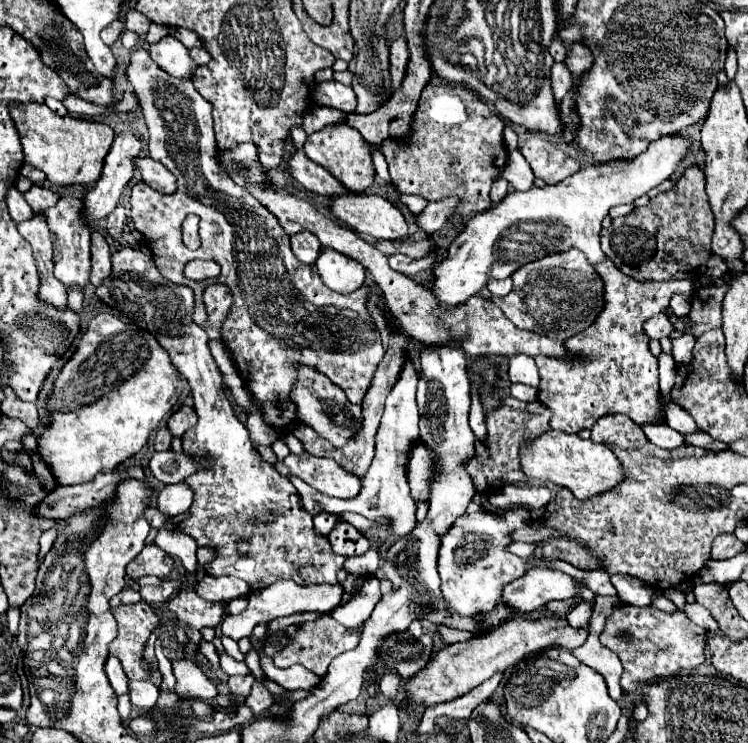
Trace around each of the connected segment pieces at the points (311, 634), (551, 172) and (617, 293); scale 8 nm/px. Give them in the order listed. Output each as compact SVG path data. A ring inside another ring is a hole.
M322 617L320 621L314 621L314 623L302 623L300 633L290 641L290 645L286 649L282 649L280 653L276 653L274 665L286 669L286 667L292 667L298 663L298 665L304 665L306 669L310 669L312 673L324 677L330 661L336 655L340 655L348 649L354 649L354 647L356 647L356 633L348 633L348 629L344 625L340 625L338 621L334 621L332 617Z
M533 134L520 151L531 169L534 169L534 175L548 185L556 185L580 171L580 163L576 159L572 159L538 134Z
M606 261L604 265L596 265L598 273L604 277L604 299L606 307L604 313L592 323L584 333L578 333L564 341L564 349L572 357L546 357L536 355L534 361L540 371L540 385L538 385L538 399L554 413L550 419L550 427L564 433L578 433L582 429L592 429L592 425L608 413L624 413L628 415L636 425L664 423L664 413L660 409L660 387L658 387L658 357L650 351L650 339L644 333L642 325L650 317L664 311L664 307L670 303L670 297L674 293L692 295L696 291L694 281L656 281L656 283L640 283L632 277L624 277L620 269L612 265L612 261Z

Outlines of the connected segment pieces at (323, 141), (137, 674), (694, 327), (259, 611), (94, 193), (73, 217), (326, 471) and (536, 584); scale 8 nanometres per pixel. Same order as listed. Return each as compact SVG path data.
M328 125L312 135L308 135L304 143L304 153L318 165L322 165L328 173L332 173L350 193L364 193L374 183L374 165L364 137L350 125Z
M140 601L114 607L112 615L118 621L118 637L110 643L110 655L120 659L130 679L152 679L154 685L160 685L160 673L148 673L142 659L146 639L160 625L160 619L154 615L152 607Z
M728 283L724 285L708 285L698 289L692 295L692 309L686 317L678 317L670 307L666 307L666 313L672 321L672 327L676 331L688 331L694 337L704 335L710 329L718 329L722 325L722 299L726 291L730 289Z
M280 581L280 583L271 585L268 589L253 592L248 599L248 607L238 615L226 615L220 629L226 637L232 637L232 639L240 641L242 637L250 637L256 625L267 624L274 619L278 619L278 617L286 617L286 615L292 615L292 613L298 613L298 611L330 611L338 605L338 601L342 601L342 595L344 595L342 585L300 587L300 585L290 583L290 581Z
M124 131L124 133L118 133L114 137L114 143L106 155L106 161L104 161L104 169L102 169L102 175L100 179L94 183L94 187L86 193L84 197L84 207L82 207L82 217L86 223L96 223L100 219L106 219L116 207L118 207L118 199L122 195L122 189L124 185L132 179L134 175L134 165L132 165L132 159L136 155L140 155L140 149L142 149L142 141L130 133L130 131Z
M62 197L58 205L46 213L50 233L54 237L54 275L66 287L80 287L82 291L90 283L90 229L80 221L80 199Z
M310 453L302 455L288 455L284 465L290 469L290 475L302 479L304 483L312 485L316 491L340 499L356 497L360 491L360 477L342 469L336 461L314 457Z
M532 569L504 587L502 603L514 613L528 613L544 607L548 601L570 599L574 595L579 595L584 601L596 597L590 589L576 587L574 579L562 571Z

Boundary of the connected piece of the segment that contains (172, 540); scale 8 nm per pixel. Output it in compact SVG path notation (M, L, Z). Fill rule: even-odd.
M158 531L154 543L164 549L168 555L172 557L178 557L184 565L184 569L192 575L198 573L198 545L192 537L184 537L176 531Z

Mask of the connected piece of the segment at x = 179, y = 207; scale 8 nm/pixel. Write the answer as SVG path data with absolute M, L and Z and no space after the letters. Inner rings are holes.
M144 47L132 49L130 65L126 69L128 81L134 87L134 95L140 101L140 109L146 117L146 125L150 131L150 157L154 161L164 163L176 177L178 177L178 189L174 195L164 195L156 193L154 189L138 183L132 189L132 221L134 227L140 231L144 241L148 243L154 263L162 277L166 277L172 283L178 285L190 285L196 291L196 309L194 309L194 321L198 325L206 325L208 313L204 305L204 281L190 281L184 277L184 265L192 259L210 259L216 261L222 267L222 273L218 277L218 283L224 283L232 289L234 297L234 307L230 309L228 317L222 321L220 335L222 343L230 351L230 357L240 371L244 385L250 393L252 407L262 413L262 419L268 427L276 431L290 431L298 423L298 409L290 399L290 391L294 389L298 381L298 371L300 367L312 367L318 373L326 375L332 383L344 389L348 399L352 403L362 403L372 375L382 361L382 341L380 333L376 331L368 311L366 311L366 295L368 289L360 287L350 295L340 295L332 293L322 281L320 275L316 273L314 265L304 265L300 263L294 253L290 251L290 239L264 209L246 189L240 189L236 183L230 181L230 177L224 177L224 173L218 171L216 165L216 139L214 139L214 129L212 129L212 105L204 101L198 91L194 89L192 81L176 81L174 77L168 77L146 53ZM188 213L196 213L202 217L200 221L200 239L202 247L198 251L184 249L182 237L180 237L180 225ZM272 407L280 409L282 413L272 415Z

